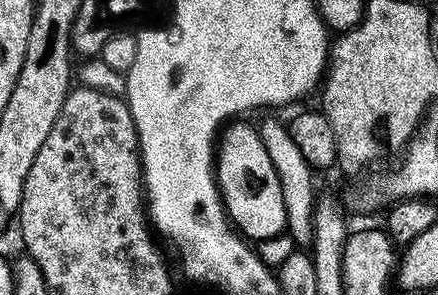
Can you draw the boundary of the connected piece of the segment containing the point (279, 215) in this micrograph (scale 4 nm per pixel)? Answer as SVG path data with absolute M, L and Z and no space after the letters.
M242 119L227 124L220 134L217 149L218 177L216 176L216 184L222 191L222 204L226 206L233 228L243 238L254 243L281 236L286 229L284 195L280 191L280 179L276 175L276 167L272 167L272 159L268 159L268 151L264 151L264 143L260 139L257 128L253 124L245 125Z

